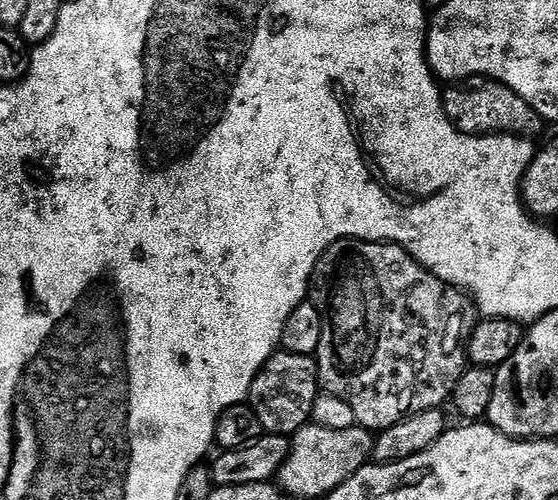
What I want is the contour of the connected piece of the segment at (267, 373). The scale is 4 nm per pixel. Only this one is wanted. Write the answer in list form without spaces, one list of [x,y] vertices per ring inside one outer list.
[[[281,349],[259,369],[249,390],[247,403],[252,407],[255,417],[259,417],[262,432],[292,437],[312,420],[318,394],[316,358]]]

